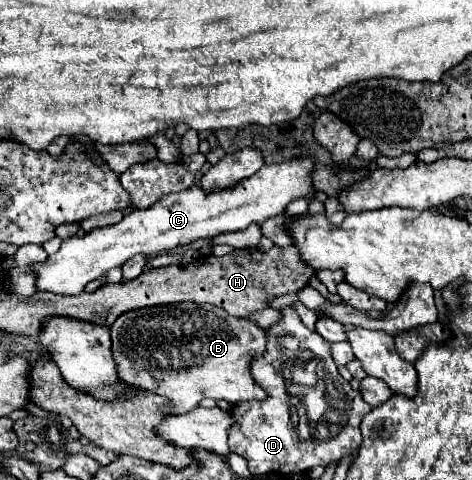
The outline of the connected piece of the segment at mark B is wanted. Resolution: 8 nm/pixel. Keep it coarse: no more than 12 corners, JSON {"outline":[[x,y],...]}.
{"outline":[[175,303],[111,325],[129,385],[189,413],[267,399],[267,331]]}

